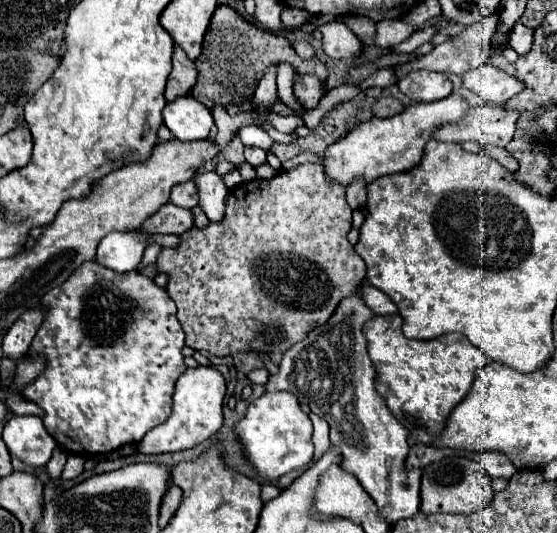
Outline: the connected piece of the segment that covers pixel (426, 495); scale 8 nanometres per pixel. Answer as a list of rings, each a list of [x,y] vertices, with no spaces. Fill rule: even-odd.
[[[452,455],[436,463],[430,463],[422,469],[422,487],[420,487],[420,511],[426,515],[434,513],[474,513],[486,507],[492,497],[492,479],[480,467],[476,459]]]

